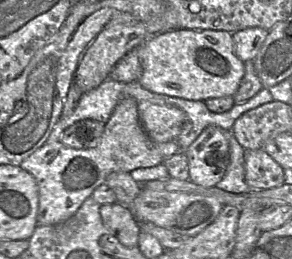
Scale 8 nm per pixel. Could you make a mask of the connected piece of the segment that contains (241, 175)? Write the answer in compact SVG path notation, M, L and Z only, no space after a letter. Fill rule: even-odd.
M228 130L228 132L230 160L224 177L216 184L215 187L234 194L246 193L250 190L250 188L245 181L245 149L238 143L232 134L232 131Z

